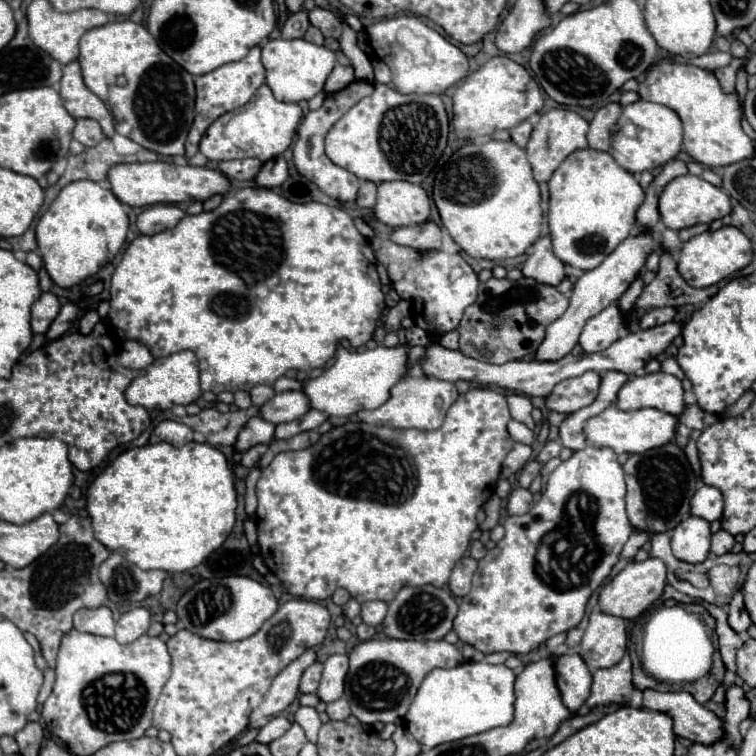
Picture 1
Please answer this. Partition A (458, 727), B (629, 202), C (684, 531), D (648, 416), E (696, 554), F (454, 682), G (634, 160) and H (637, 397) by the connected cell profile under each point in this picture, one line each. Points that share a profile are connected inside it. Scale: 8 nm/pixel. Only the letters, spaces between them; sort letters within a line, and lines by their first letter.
A F
B
C E
D
G
H

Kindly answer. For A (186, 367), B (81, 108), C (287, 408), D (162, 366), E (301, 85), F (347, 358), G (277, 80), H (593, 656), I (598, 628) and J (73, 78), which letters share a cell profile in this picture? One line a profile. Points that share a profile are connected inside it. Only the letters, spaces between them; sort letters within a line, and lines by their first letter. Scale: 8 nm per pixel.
A D
B J
C
E G
F
H I

